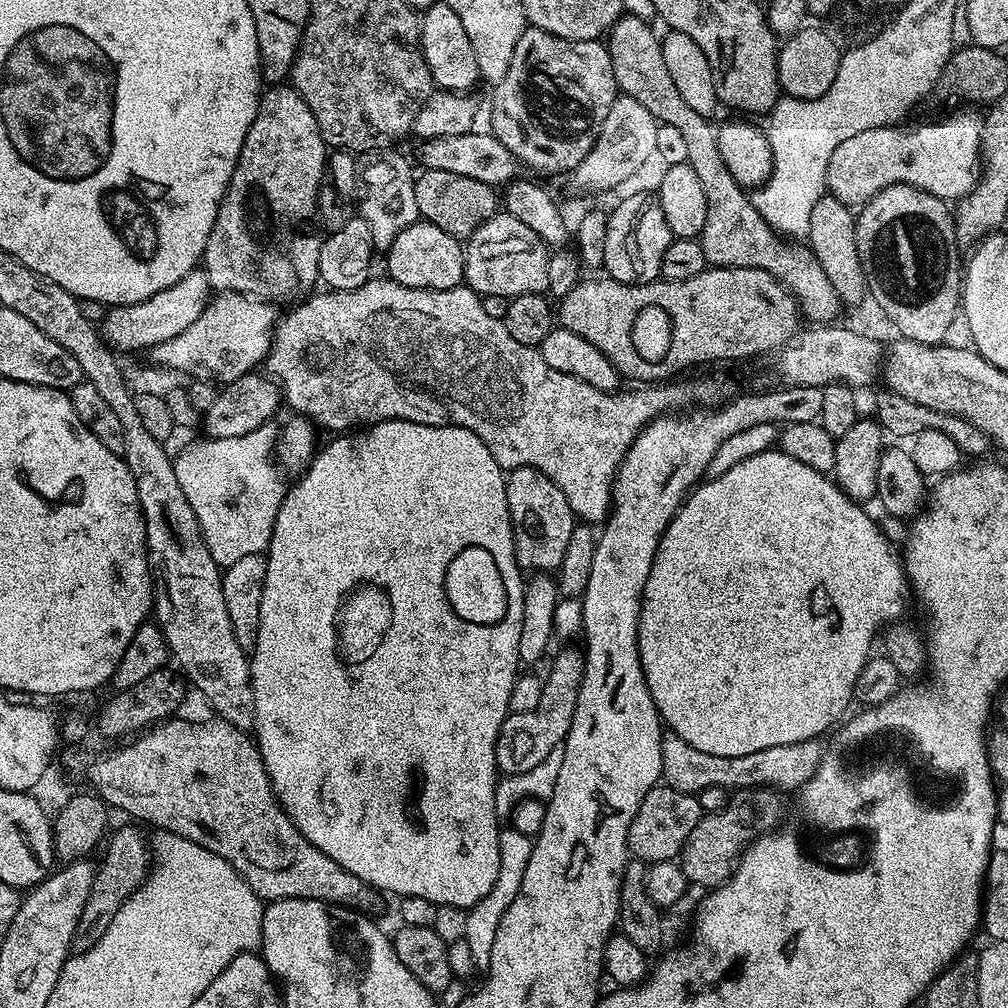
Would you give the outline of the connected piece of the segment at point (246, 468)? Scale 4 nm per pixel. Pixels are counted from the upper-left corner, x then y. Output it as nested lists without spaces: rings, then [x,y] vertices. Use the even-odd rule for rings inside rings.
[[[269,422],[234,438],[203,438],[175,453],[182,494],[198,518],[210,558],[226,569],[249,554],[267,553],[268,543],[284,501],[286,483],[275,457],[278,428]]]

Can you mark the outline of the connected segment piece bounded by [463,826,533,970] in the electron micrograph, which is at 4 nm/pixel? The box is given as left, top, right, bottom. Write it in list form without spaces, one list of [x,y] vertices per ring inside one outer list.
[[[511,826],[503,827],[500,831],[498,844],[499,870],[496,882],[481,902],[467,909],[466,934],[463,939],[470,951],[473,952],[477,969],[486,970],[488,968],[490,952],[494,946],[494,937],[498,926],[501,924],[502,915],[510,908],[510,903],[514,902],[514,898],[520,896],[522,877],[525,873],[526,863],[532,853],[532,841],[531,837],[518,832]]]

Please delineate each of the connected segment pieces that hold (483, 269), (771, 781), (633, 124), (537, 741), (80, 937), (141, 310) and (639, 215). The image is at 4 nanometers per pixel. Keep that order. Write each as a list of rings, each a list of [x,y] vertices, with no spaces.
[[[497,214],[467,237],[464,249],[464,284],[481,298],[504,296],[511,298],[538,292],[548,292],[546,266],[550,249],[547,244],[518,218]]]
[[[668,734],[662,746],[663,779],[667,787],[693,794],[701,794],[707,788],[799,790],[818,770],[824,758],[825,745],[820,743],[819,739],[803,740],[786,746],[770,746],[770,750],[758,750],[755,754],[742,754],[738,758],[718,758],[718,754],[702,754],[702,750],[694,750],[690,742],[682,742],[682,738]]]
[[[623,94],[617,95],[614,106],[610,106],[610,114],[606,114],[606,122],[602,122],[596,145],[574,169],[577,182],[592,192],[604,192],[607,188],[616,188],[626,183],[648,159],[657,155],[657,125],[654,114],[650,114],[642,102],[634,102],[634,98]]]
[[[572,648],[560,652],[552,664],[548,676],[543,677],[544,689],[542,699],[534,711],[521,716],[510,714],[502,722],[502,730],[496,743],[496,766],[504,776],[526,774],[526,770],[534,770],[554,746],[563,744],[570,730],[570,722],[574,718],[574,706],[578,702],[578,690],[584,673],[584,653]]]
[[[120,828],[114,832],[107,837],[104,857],[98,860],[96,877],[92,879],[90,898],[86,898],[82,918],[78,918],[76,936],[72,939],[72,947],[77,953],[90,950],[98,942],[98,938],[106,934],[106,926],[114,922],[114,914],[118,914],[126,898],[130,898],[144,883],[150,871],[150,844],[146,836],[136,828]]]
[[[197,268],[180,283],[159,291],[141,303],[117,304],[109,307],[102,323],[104,343],[117,353],[151,350],[162,342],[176,337],[191,323],[196,322],[202,310],[208,307],[211,298],[212,287],[208,275],[202,268]]]
[[[632,192],[616,209],[611,209],[606,230],[606,254],[603,271],[609,277],[623,284],[651,284],[660,276],[662,254],[674,239],[670,226],[666,226],[666,214],[662,214],[659,195],[648,192]]]

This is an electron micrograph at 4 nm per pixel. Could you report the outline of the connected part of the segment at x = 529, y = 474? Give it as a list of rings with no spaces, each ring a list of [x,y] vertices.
[[[514,468],[506,476],[506,502],[512,519],[516,563],[528,574],[555,573],[566,554],[570,534],[578,523],[566,494],[536,468]]]

